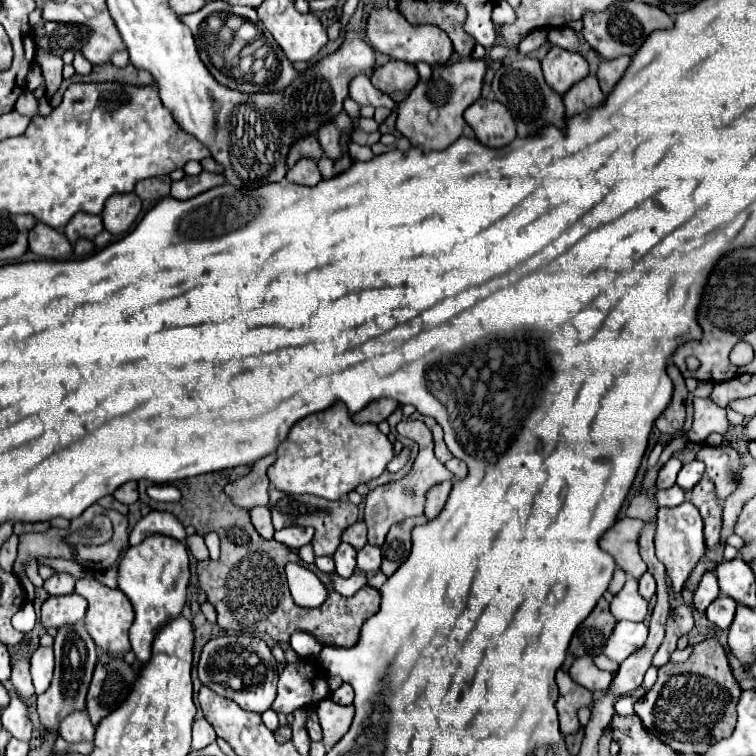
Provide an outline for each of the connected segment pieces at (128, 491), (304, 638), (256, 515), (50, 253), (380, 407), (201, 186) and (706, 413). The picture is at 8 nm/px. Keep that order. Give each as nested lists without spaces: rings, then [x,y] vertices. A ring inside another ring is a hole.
[[[130,481],[130,483],[124,483],[120,489],[114,491],[114,497],[124,503],[124,505],[132,505],[134,501],[138,501],[138,485],[136,481]]]
[[[296,631],[290,639],[290,647],[302,657],[302,659],[316,659],[320,649],[322,649],[322,643],[318,643],[310,633],[304,633],[304,631]]]
[[[254,507],[250,511],[252,517],[252,525],[254,529],[264,537],[264,539],[272,539],[274,537],[274,527],[272,527],[272,519],[270,519],[270,509],[268,507]]]
[[[36,223],[30,231],[30,251],[44,259],[70,259],[72,257],[72,245],[64,237],[64,233]]]
[[[378,399],[378,401],[372,401],[370,405],[366,405],[360,413],[354,413],[352,419],[356,423],[380,423],[380,421],[386,421],[388,415],[398,407],[398,401],[394,399]]]
[[[202,171],[200,175],[196,177],[190,177],[186,175],[184,179],[180,181],[174,181],[172,183],[172,197],[174,199],[192,199],[212,187],[218,187],[218,185],[224,185],[224,177],[218,175],[218,173],[208,173],[208,171]]]
[[[694,399],[694,421],[684,437],[692,443],[704,443],[710,433],[726,433],[728,419],[726,409],[718,407],[710,399]]]

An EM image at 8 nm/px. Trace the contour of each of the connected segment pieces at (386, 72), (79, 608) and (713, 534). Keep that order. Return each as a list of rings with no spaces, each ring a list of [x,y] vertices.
[[[388,61],[384,67],[378,67],[370,79],[376,89],[388,93],[396,103],[400,103],[418,83],[418,71],[414,65],[402,61]]]
[[[72,593],[68,597],[48,597],[42,603],[42,625],[46,629],[60,629],[62,625],[72,625],[86,615],[86,599]]]
[[[704,477],[694,489],[692,489],[692,505],[700,511],[704,519],[704,537],[706,545],[714,547],[720,541],[720,527],[722,527],[722,507],[718,503],[714,485],[708,477]]]

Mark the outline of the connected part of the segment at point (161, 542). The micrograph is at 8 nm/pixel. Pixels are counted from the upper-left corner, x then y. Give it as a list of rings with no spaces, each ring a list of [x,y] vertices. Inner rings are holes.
[[[148,537],[136,547],[128,547],[118,567],[118,589],[130,599],[136,619],[130,627],[130,643],[140,663],[146,663],[152,653],[156,631],[170,619],[182,613],[186,603],[186,587],[190,579],[188,549],[182,541],[172,537]]]

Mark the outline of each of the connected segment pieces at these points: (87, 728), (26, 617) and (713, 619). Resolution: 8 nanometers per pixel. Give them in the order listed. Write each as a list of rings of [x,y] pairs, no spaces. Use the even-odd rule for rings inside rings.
[[[76,711],[68,715],[60,723],[60,737],[64,737],[68,743],[80,743],[80,741],[92,741],[94,739],[94,727],[88,721],[86,711]]]
[[[26,601],[12,617],[12,625],[22,631],[22,633],[30,633],[34,629],[34,623],[36,623],[36,613],[34,613],[34,607],[32,607],[32,601]]]
[[[720,595],[706,609],[706,617],[718,629],[728,629],[730,623],[732,623],[732,619],[734,619],[734,611],[736,611],[736,601],[732,601],[730,597],[722,597]]]

